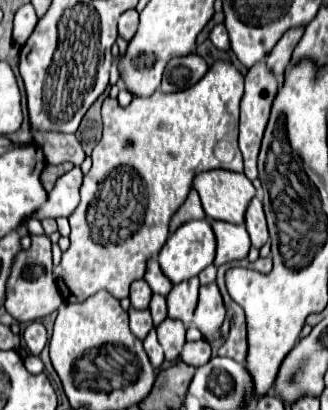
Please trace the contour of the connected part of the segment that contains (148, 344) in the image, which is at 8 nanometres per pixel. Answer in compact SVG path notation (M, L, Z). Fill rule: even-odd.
M155 330L149 332L149 336L143 340L143 346L145 346L145 352L147 352L151 364L159 370L163 366L163 362L165 362L165 356L163 356L163 348L161 348L157 336L155 336Z

